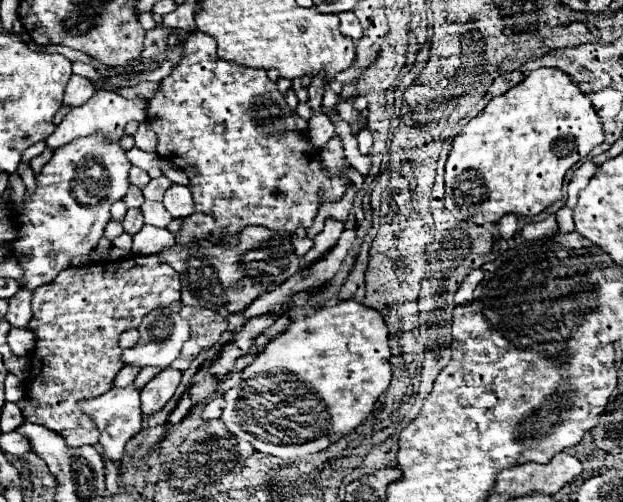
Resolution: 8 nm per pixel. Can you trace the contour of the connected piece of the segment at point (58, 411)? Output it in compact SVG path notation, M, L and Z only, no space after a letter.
M157 254L138 256L136 262L130 262L130 266L111 263L88 264L86 268L84 268L84 265L72 266L72 268L66 268L64 272L60 272L60 276L56 276L56 280L52 280L52 284L44 284L44 288L36 288L36 290L34 290L34 296L32 296L32 312L34 312L34 318L32 318L32 322L28 324L28 328L30 328L30 330L34 332L34 336L36 336L36 350L34 350L34 354L32 354L32 358L30 358L30 376L28 376L28 380L26 380L24 398L18 402L22 414L24 414L30 422L42 424L42 426L46 426L46 428L50 428L50 430L62 434L70 446L96 444L100 434L98 434L93 420L84 414L80 408L76 408L76 402L78 402L78 400L86 400L86 398L96 398L96 396L100 396L100 394L104 394L104 392L110 390L112 380L116 378L116 374L118 374L118 372L122 370L122 366L124 366L122 360L120 360L122 350L120 350L120 346L118 346L118 336L120 336L120 332L122 332L122 330L128 330L128 328L138 328L140 322L142 322L142 316L146 316L146 314L148 314L150 310L154 310L154 308L170 308L170 310L178 312L178 310L182 308L182 302L180 302L180 288L182 288L182 284L180 284L178 272L172 270L170 266L158 262Z

